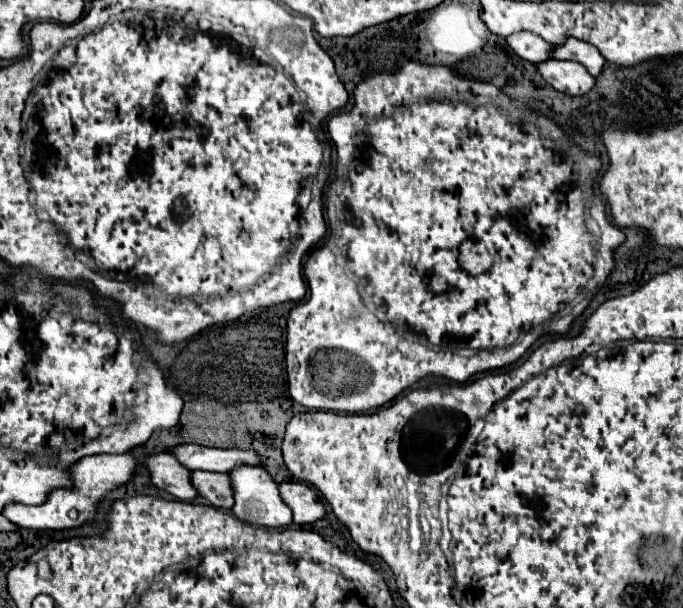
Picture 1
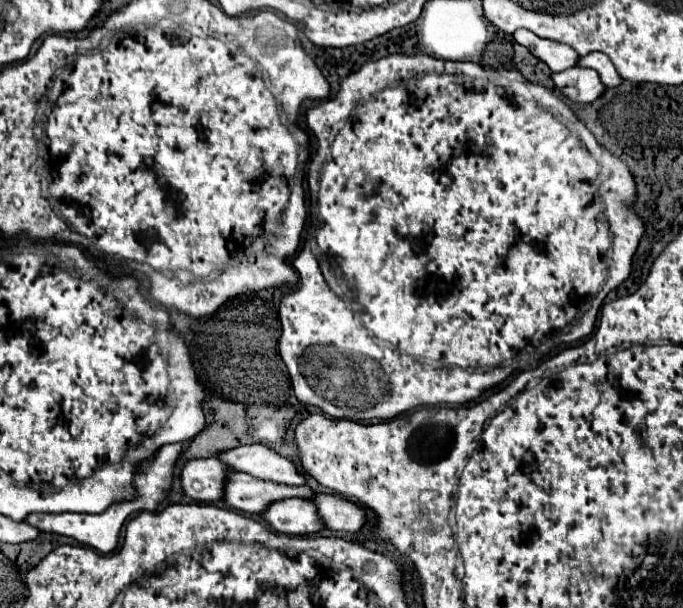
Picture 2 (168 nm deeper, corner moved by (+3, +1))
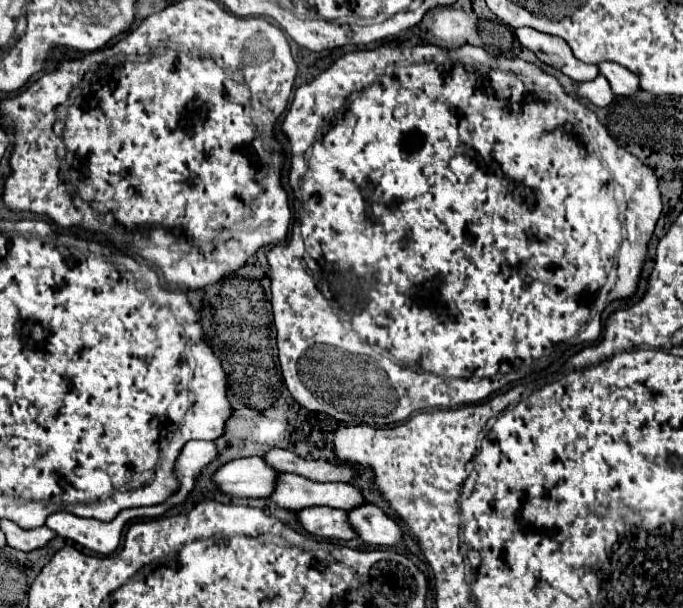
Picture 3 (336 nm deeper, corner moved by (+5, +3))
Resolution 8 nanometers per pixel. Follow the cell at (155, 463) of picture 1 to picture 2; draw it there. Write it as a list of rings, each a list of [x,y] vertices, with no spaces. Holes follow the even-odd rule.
[[[217,457],[193,459],[183,467],[181,473],[183,491],[195,501],[219,501],[223,499],[223,487],[229,471],[233,469],[229,469],[229,465],[221,463]]]

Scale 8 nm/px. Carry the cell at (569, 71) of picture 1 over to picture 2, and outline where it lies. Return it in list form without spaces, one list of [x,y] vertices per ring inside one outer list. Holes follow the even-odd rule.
[[[571,67],[567,71],[553,75],[555,87],[575,103],[593,103],[607,89],[597,71],[587,67]]]

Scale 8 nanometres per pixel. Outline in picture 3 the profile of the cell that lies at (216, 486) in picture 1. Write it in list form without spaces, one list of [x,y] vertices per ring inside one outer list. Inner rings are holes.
[[[279,473],[275,479],[273,493],[267,497],[281,509],[299,511],[303,507],[327,505],[349,511],[355,505],[363,505],[361,493],[349,483],[313,483],[305,477]]]

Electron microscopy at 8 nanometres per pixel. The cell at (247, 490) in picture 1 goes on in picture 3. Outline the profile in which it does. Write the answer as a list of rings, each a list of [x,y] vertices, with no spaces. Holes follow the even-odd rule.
[[[305,507],[295,511],[301,527],[319,539],[343,539],[349,541],[355,535],[351,525],[347,523],[347,511],[333,507]]]

